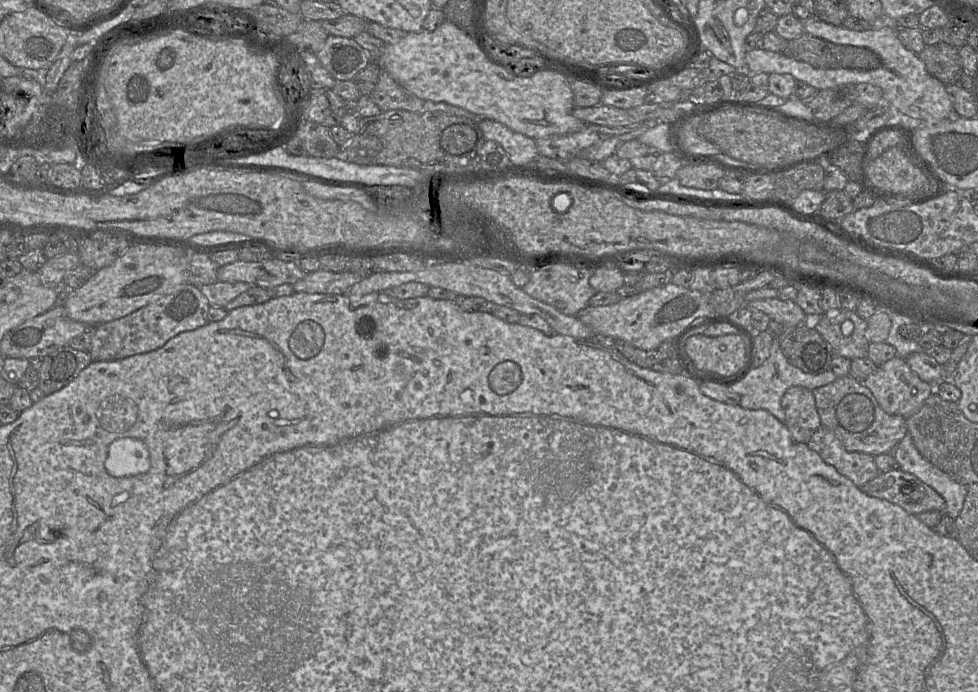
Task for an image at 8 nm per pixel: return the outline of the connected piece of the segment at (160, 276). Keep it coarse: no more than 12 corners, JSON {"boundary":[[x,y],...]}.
{"boundary":[[130,244],[61,293],[97,326],[187,282],[186,250]]}

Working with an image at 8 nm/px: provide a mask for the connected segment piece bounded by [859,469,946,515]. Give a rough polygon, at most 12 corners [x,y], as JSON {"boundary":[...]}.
{"boundary":[[901,469],[859,489],[909,514],[945,513],[945,500]]}

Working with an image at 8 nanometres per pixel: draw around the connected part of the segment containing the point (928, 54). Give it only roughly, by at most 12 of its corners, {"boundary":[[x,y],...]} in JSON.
{"boundary":[[943,41],[918,54],[945,85],[962,75],[959,48]]}

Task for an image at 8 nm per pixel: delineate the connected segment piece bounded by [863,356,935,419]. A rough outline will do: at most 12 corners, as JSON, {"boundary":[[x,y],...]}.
{"boundary":[[899,356],[863,384],[883,411],[905,419],[935,391]]}

